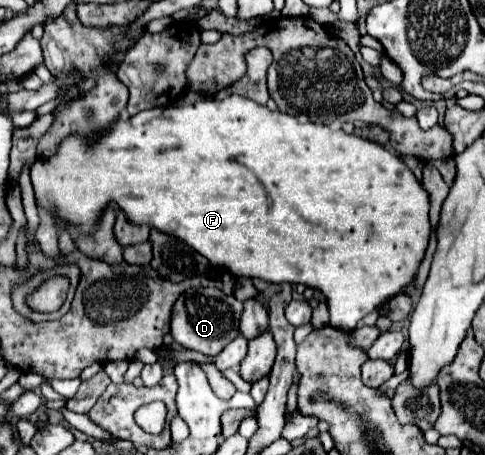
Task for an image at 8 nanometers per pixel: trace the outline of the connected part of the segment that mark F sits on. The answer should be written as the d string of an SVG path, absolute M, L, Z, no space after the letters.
M229 95L221 101L217 99L205 99L197 101L195 105L187 107L159 107L159 109L149 109L133 115L129 121L115 121L115 125L101 137L99 143L87 145L87 139L83 137L67 137L59 145L59 151L55 153L53 159L47 161L35 161L31 167L31 183L35 189L37 203L45 209L49 209L57 219L69 221L71 225L79 227L83 233L91 233L97 225L99 215L103 209L111 203L119 209L125 211L127 219L131 223L141 223L155 227L163 233L175 235L177 239L185 241L189 247L193 247L197 253L201 253L213 267L223 267L231 275L237 277L259 277L269 283L291 283L291 285L305 285L311 289L317 289L325 295L327 305L329 305L329 325L341 331L353 331L357 323L377 311L387 299L393 299L399 295L407 285L413 283L415 273L425 257L431 233L435 227L429 221L429 193L421 185L421 181L413 175L413 171L405 165L405 161L393 153L389 153L383 145L347 135L339 127L339 121L334 121L329 125L314 125L309 121L300 123L297 117L291 117L287 113L279 111L269 111L267 107L239 95Z

